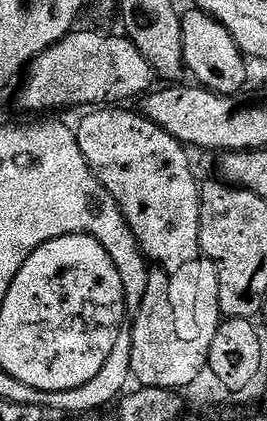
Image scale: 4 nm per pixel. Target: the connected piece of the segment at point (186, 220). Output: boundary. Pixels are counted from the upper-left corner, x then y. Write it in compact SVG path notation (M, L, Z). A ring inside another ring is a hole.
M93 109L88 112L89 115L81 124L76 124L77 140L79 141L79 149L83 153L85 160L89 162L89 168L97 175L97 180L107 189L107 193L111 193L115 197L115 201L119 205L119 209L123 213L123 217L127 221L127 225L131 229L131 233L135 233L135 237L141 246L141 252L145 254L150 264L159 266L165 270L165 273L172 273L183 269L183 265L187 265L191 261L195 261L201 255L201 189L199 179L193 176L193 167L189 164L190 152L185 144L181 143L175 137L171 137L171 133L164 131L159 125L155 125L150 119L146 119L144 115L136 110L125 111L129 109Z

